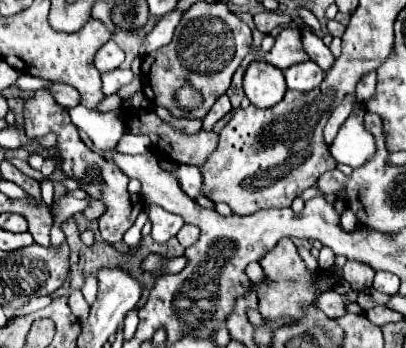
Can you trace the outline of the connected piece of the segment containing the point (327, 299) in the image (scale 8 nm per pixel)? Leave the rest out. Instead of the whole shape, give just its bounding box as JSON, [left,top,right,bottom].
[315,290,357,318]

